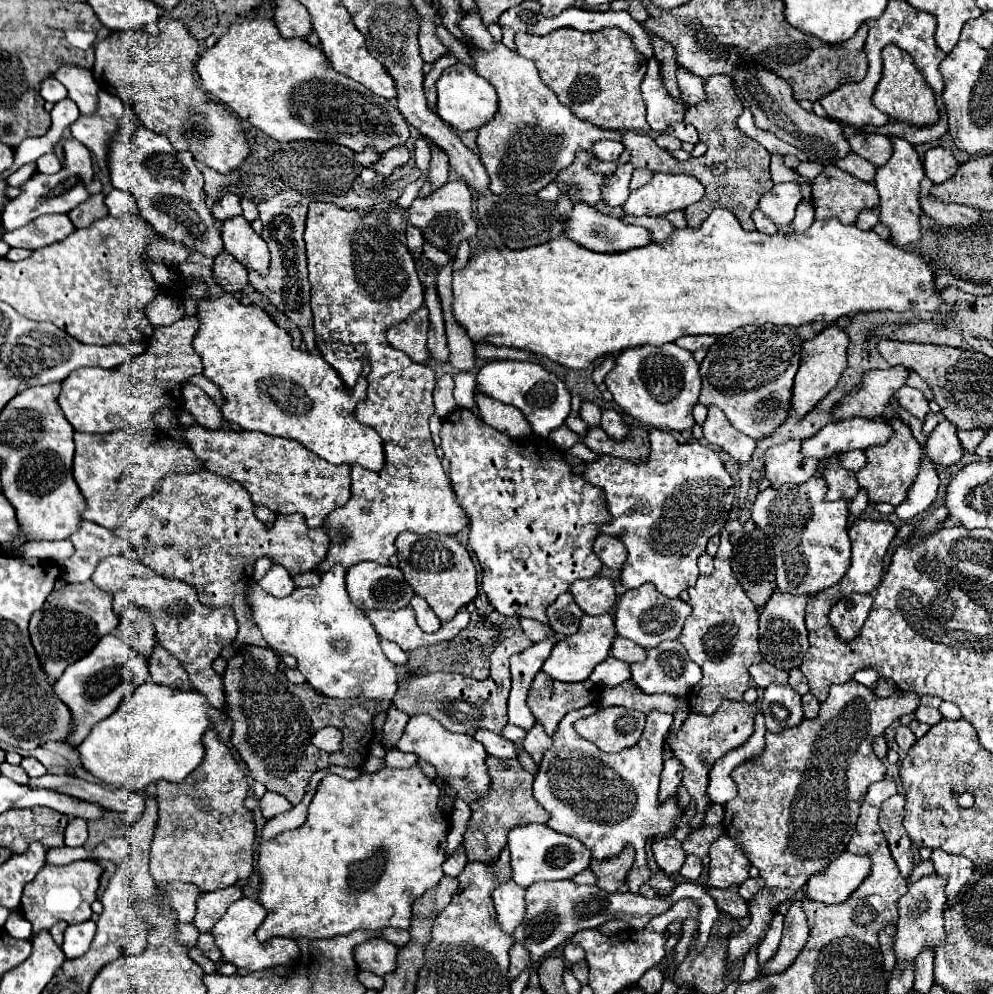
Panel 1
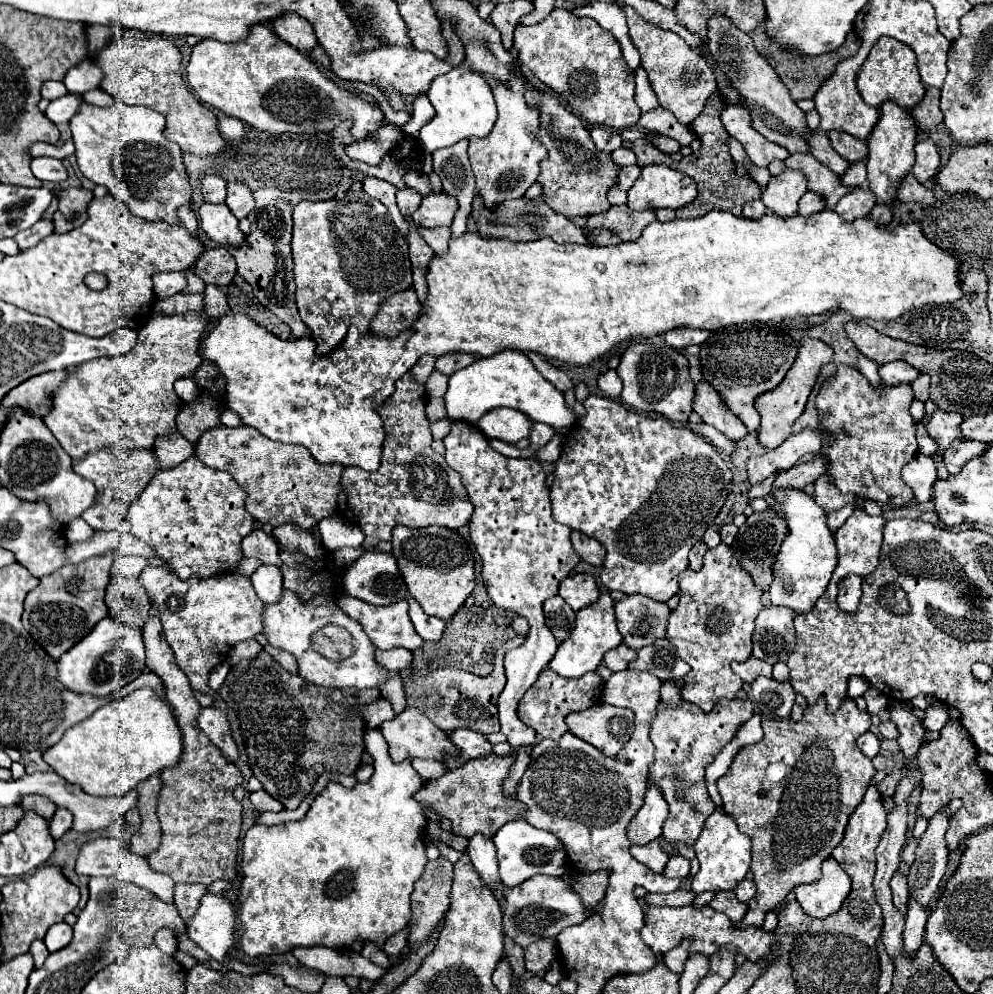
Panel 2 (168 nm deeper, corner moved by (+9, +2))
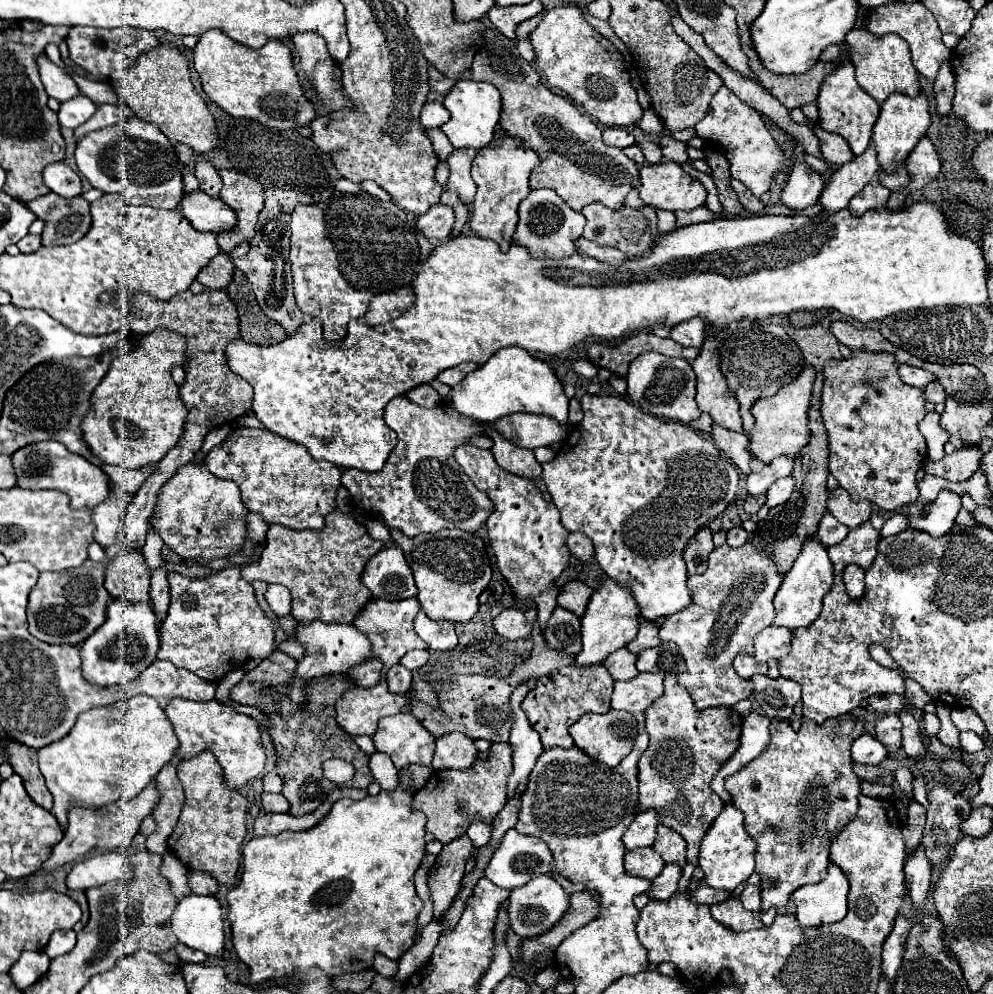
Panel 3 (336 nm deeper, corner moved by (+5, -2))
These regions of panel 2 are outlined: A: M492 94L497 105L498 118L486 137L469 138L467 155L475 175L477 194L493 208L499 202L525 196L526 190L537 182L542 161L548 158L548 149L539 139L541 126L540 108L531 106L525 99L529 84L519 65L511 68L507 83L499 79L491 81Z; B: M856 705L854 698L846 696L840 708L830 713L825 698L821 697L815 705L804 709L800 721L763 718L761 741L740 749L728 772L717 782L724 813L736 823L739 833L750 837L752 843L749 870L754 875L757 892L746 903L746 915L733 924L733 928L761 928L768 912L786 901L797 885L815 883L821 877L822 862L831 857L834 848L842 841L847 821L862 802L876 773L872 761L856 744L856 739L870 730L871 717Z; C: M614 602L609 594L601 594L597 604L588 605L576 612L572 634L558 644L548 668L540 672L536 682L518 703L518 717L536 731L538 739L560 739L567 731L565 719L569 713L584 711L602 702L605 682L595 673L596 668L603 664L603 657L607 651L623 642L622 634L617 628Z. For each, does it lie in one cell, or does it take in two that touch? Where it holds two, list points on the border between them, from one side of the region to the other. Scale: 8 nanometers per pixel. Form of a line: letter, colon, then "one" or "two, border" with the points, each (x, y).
A: one
B: one
C: two, border (548, 668), (568, 678), (581, 676), (591, 670), (594, 671)

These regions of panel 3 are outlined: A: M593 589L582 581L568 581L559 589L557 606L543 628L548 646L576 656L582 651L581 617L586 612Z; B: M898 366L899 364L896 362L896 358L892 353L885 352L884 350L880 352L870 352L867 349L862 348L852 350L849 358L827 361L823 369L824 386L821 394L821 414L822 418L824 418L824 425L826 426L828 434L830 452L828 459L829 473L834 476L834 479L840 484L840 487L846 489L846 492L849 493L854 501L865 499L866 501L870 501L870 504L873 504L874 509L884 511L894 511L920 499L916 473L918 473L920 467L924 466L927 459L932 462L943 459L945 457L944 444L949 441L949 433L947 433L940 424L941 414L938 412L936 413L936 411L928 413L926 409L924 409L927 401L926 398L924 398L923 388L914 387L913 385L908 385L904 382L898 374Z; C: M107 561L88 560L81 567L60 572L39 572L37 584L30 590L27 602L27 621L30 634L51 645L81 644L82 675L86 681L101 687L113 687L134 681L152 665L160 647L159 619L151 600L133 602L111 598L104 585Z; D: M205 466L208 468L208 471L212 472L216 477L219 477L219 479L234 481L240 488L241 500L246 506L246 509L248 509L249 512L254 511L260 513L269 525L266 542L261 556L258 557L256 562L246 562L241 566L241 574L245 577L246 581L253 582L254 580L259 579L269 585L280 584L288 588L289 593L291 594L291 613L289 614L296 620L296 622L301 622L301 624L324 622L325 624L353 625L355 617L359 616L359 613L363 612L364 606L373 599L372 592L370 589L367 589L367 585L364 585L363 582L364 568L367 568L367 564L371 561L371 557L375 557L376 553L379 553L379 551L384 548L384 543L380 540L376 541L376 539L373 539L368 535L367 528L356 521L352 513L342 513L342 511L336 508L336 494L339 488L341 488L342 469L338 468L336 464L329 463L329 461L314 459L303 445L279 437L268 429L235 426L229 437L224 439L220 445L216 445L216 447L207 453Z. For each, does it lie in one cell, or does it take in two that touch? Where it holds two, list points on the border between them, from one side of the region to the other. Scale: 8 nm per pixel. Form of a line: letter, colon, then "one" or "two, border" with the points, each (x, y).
A: two, border (557, 606), (566, 608), (580, 618)
B: two, border (927, 412), (918, 422), (918, 430), (924, 437), (926, 456), (928, 458)
C: two, border (112, 599), (107, 604), (105, 619), (82, 644)
D: two, border (336, 508), (324, 518), (324, 525), (319, 529), (294, 529), (277, 523), (269, 526)

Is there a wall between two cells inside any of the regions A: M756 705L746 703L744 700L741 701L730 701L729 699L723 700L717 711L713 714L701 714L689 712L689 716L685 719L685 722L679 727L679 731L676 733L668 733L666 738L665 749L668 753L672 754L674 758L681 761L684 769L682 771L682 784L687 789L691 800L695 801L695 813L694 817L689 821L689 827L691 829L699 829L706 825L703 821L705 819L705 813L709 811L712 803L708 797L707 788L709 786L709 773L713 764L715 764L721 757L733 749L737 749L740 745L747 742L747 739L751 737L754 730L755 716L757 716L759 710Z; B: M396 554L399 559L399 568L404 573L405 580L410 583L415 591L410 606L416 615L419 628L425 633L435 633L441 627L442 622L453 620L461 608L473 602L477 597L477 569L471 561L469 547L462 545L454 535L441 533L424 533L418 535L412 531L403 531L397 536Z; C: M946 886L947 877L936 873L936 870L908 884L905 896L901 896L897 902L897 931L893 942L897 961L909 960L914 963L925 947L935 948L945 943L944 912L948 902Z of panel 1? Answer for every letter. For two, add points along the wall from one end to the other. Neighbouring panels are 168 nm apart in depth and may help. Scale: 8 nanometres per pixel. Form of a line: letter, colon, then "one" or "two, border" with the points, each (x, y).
A: one
B: two, border (415, 594), (418, 594), (426, 602), (441, 622)
C: one

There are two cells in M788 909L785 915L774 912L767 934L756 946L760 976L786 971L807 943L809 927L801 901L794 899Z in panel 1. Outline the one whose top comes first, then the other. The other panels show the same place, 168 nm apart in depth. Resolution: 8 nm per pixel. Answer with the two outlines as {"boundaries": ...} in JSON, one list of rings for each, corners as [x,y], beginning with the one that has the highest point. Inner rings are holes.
{"boundaries":[[[[794,899],[789,911],[784,915],[784,929],[779,947],[770,959],[760,968],[760,976],[780,974],[786,971],[801,953],[809,935],[806,915],[801,901]]],[[[774,912],[773,920],[771,921],[767,934],[764,935],[763,940],[756,946],[757,958],[760,966],[765,965],[772,955],[775,955],[784,929],[784,915]]]]}

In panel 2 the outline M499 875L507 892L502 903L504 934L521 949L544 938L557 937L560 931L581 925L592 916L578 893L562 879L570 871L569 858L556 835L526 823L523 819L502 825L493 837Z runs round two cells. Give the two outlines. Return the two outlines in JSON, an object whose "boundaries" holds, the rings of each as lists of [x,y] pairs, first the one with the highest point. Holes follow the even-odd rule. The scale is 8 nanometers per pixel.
{"boundaries":[[[[523,819],[502,825],[493,837],[497,852],[499,875],[505,888],[516,887],[536,874],[562,877],[570,871],[569,858],[556,835],[526,823]]],[[[536,874],[516,887],[507,888],[503,908],[504,934],[514,940],[521,949],[544,938],[557,937],[560,931],[581,925],[592,916],[578,893],[562,879]]]]}

